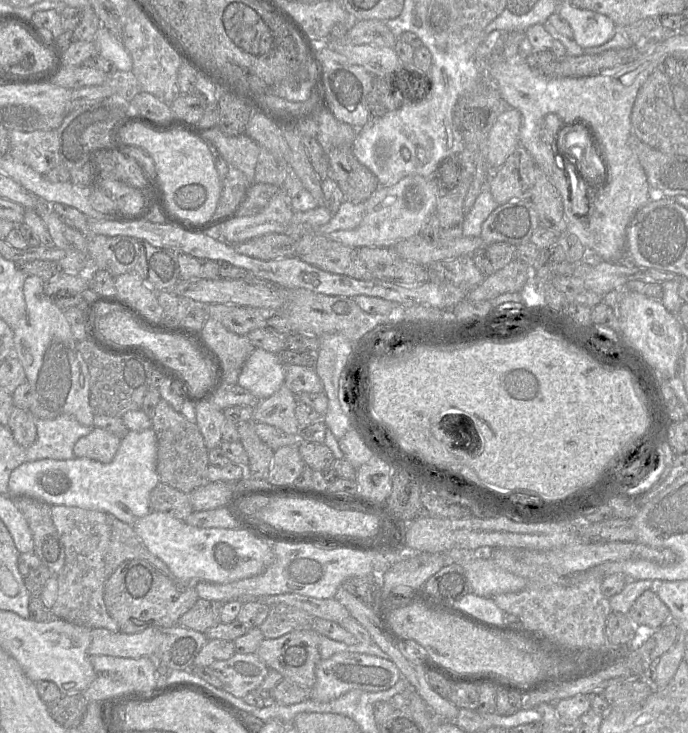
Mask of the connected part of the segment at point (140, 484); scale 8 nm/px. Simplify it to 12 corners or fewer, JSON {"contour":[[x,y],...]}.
{"contour":[[152,427],[110,463],[25,462],[10,497],[98,510],[133,525],[159,484]]}

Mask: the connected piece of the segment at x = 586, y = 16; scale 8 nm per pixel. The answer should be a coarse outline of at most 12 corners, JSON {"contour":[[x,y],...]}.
{"contour":[[559,2],[582,48],[611,40],[616,25],[609,17]]}

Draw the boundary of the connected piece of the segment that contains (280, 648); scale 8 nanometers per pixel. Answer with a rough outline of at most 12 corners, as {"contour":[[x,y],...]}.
{"contour":[[320,634],[265,638],[256,654],[269,669],[312,688]]}

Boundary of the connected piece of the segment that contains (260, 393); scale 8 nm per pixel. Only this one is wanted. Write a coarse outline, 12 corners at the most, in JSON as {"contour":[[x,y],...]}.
{"contour":[[255,348],[237,384],[259,400],[285,381],[278,354]]}

